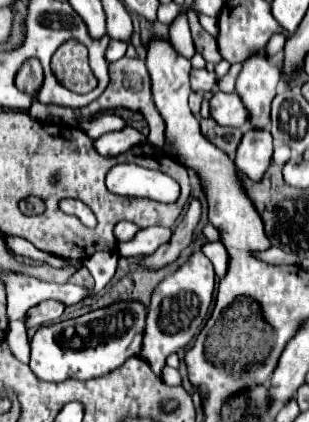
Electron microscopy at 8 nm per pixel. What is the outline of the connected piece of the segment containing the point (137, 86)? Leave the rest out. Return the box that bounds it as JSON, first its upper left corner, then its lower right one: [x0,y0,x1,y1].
[59,57,165,147]

